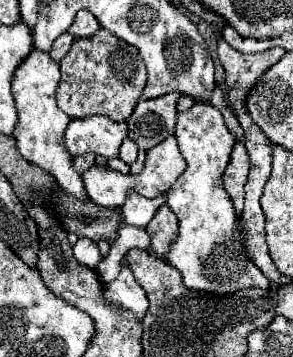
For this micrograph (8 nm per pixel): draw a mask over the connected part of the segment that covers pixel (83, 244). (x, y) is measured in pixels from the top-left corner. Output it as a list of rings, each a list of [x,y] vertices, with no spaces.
[[[79,239],[77,243],[75,243],[75,247],[73,247],[73,255],[75,255],[75,259],[81,263],[81,265],[85,265],[85,267],[97,267],[97,263],[99,263],[99,259],[101,259],[101,255],[99,255],[99,249],[97,249],[97,245],[91,241],[91,239]]]

